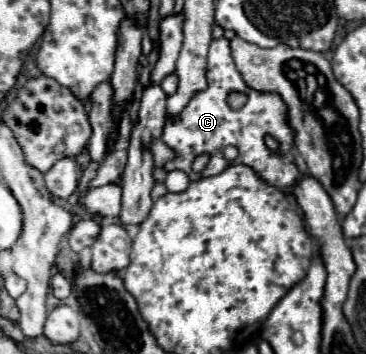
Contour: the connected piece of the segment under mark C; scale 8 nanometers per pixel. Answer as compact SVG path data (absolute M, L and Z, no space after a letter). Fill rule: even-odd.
M225 37L211 41L205 77L207 77L207 89L195 93L191 97L191 101L187 103L187 107L177 117L167 115L167 119L165 119L161 141L169 149L175 151L175 157L171 161L167 161L163 165L163 169L165 171L181 169L189 175L189 179L201 179L201 177L217 175L231 165L231 161L227 161L223 157L223 149L227 145L233 145L233 147L239 149L239 157L233 161L235 165L241 163L241 165L251 167L259 175L259 179L263 179L265 183L269 183L277 189L283 189L285 195L289 199L293 199L291 189L301 179L301 171L295 163L295 145L293 145L295 131L287 121L287 105L283 103L283 99L277 93L255 91L243 81L241 73L237 71L235 63L233 63L229 39L225 39ZM231 91L247 93L249 101L245 103L245 107L235 111L227 105L227 95ZM267 135L273 137L279 143L279 147L275 151L271 151L265 145ZM199 155L209 155L209 163L207 163L203 173L193 173L191 165L193 165L195 157L199 157Z

